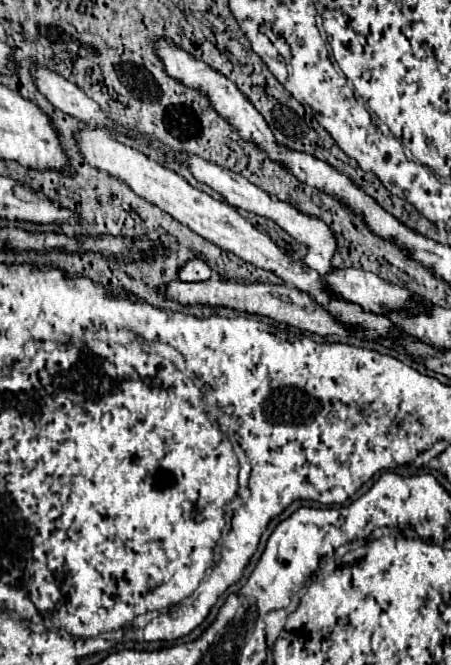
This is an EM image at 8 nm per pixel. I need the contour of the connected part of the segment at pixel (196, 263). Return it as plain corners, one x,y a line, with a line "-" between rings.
195,258
182,267
179,278
183,282
199,282
208,280
211,274
211,268
202,260

